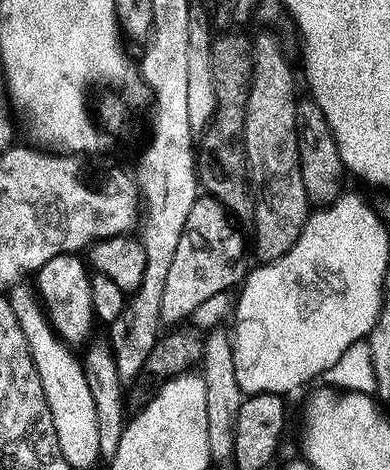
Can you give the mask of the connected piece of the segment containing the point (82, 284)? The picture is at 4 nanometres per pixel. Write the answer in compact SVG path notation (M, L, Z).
M61 252L56 258L45 262L36 273L36 291L42 307L46 310L46 317L49 318L54 331L71 346L79 346L78 344L82 343L85 345L91 339L90 331L93 330L94 324L96 325L91 277L87 261L73 252Z

